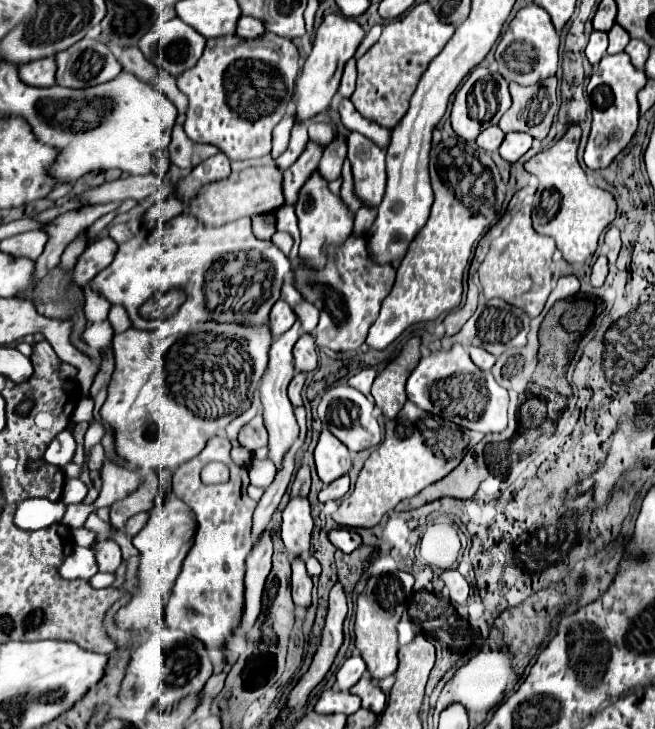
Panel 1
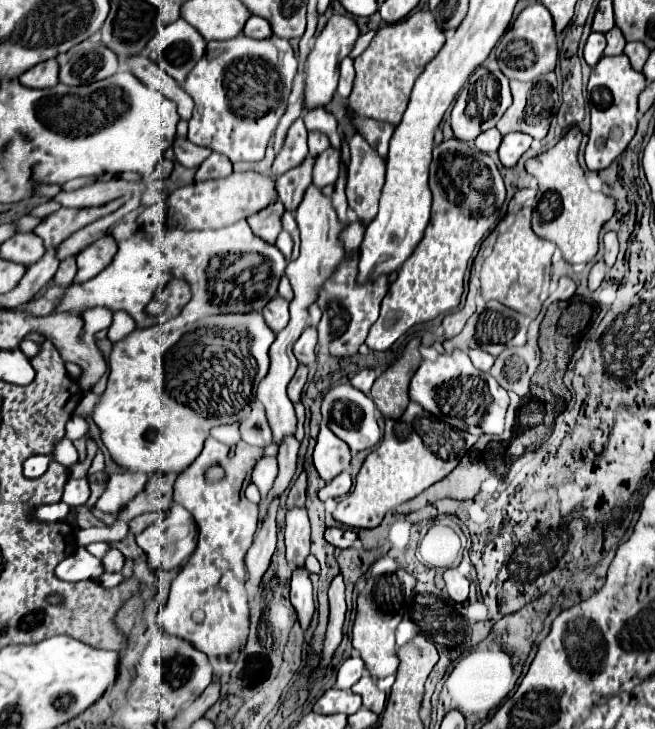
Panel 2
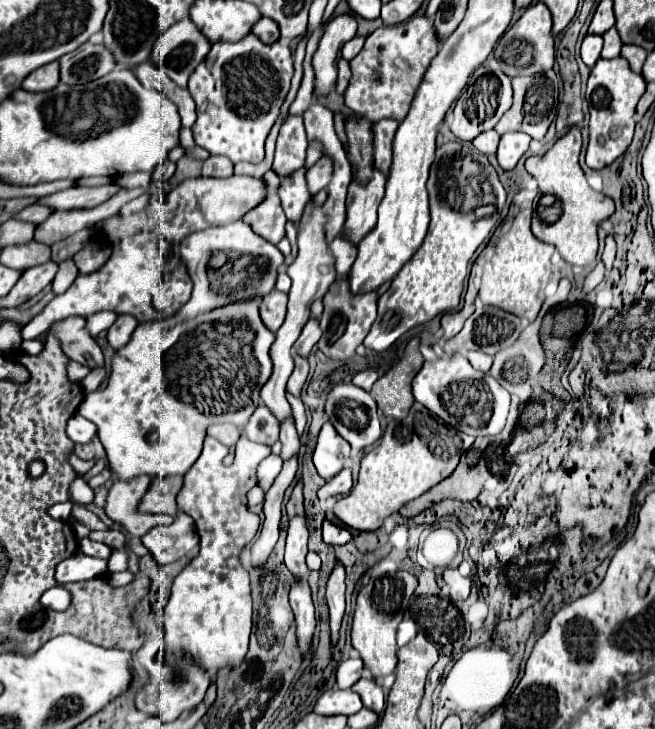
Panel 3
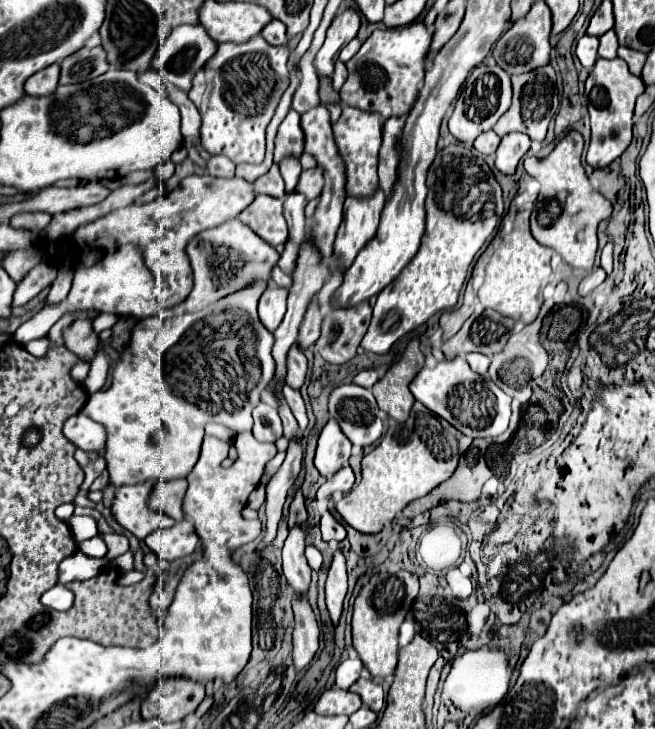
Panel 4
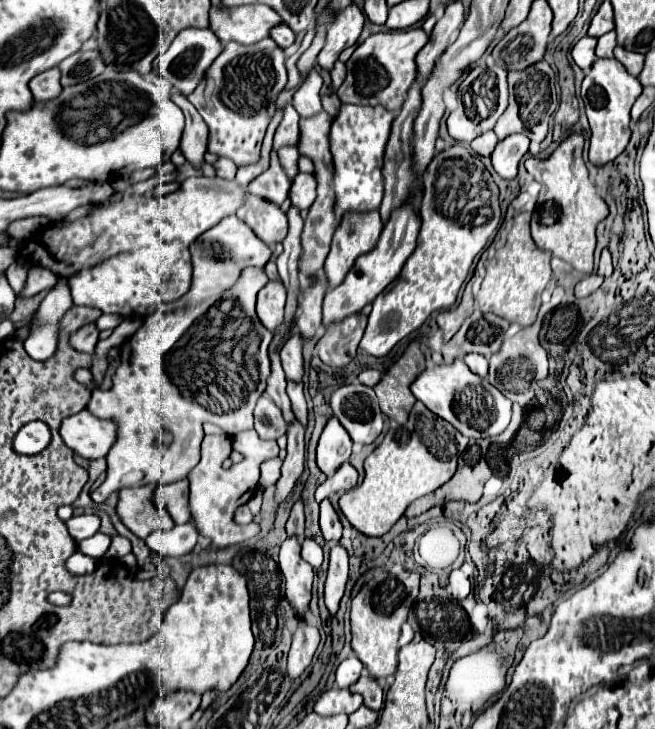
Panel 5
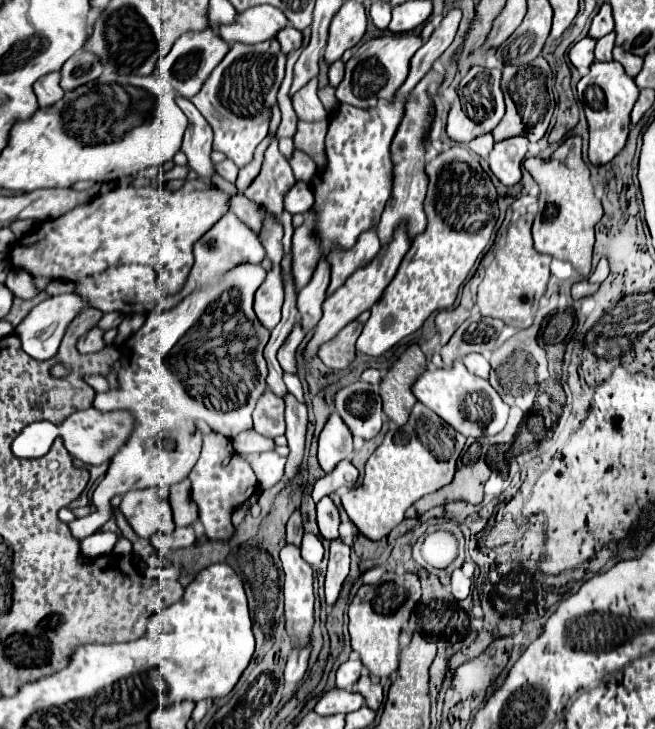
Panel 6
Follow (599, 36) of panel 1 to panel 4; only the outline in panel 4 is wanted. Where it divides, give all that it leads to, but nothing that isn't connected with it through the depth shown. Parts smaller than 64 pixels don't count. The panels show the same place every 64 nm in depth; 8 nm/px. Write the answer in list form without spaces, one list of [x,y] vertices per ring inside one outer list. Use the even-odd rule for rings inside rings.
[[[582,36],[576,44],[576,56],[580,60],[580,64],[590,70],[594,66],[594,62],[598,60],[598,38],[596,36]]]

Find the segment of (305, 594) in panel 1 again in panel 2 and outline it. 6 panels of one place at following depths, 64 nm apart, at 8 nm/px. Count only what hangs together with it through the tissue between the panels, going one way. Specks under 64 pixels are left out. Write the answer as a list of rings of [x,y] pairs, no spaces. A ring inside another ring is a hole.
[[[304,568],[294,570],[290,581],[290,602],[296,608],[298,622],[302,630],[306,632],[312,622],[314,614],[314,600],[312,600],[312,582],[308,578],[308,572]]]

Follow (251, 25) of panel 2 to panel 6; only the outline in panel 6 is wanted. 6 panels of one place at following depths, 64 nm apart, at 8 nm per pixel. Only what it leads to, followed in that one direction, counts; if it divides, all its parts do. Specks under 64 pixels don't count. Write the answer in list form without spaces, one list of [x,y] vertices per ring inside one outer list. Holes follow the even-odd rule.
[[[288,26],[288,28],[280,30],[276,38],[278,38],[278,42],[280,42],[280,46],[282,46],[282,52],[284,52],[284,54],[288,54],[288,52],[292,52],[292,50],[302,48],[302,32],[300,32],[300,30],[296,30],[296,28],[292,28],[292,26]]]

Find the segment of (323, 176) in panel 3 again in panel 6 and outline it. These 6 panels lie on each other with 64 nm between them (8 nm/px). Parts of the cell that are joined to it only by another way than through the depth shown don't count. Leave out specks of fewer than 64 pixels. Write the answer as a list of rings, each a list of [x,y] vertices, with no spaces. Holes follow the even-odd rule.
[[[296,182],[292,190],[288,190],[288,194],[284,196],[284,210],[290,212],[292,216],[308,212],[312,204],[314,204],[314,196],[308,182]]]

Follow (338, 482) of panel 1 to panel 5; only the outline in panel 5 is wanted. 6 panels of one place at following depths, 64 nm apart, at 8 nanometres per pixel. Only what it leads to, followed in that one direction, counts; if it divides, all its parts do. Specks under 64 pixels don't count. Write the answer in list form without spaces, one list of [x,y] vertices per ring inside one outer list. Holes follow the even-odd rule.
[[[344,462],[332,476],[328,476],[318,488],[316,488],[316,502],[322,502],[324,498],[330,498],[332,494],[340,490],[350,490],[356,486],[358,472],[350,462]]]

